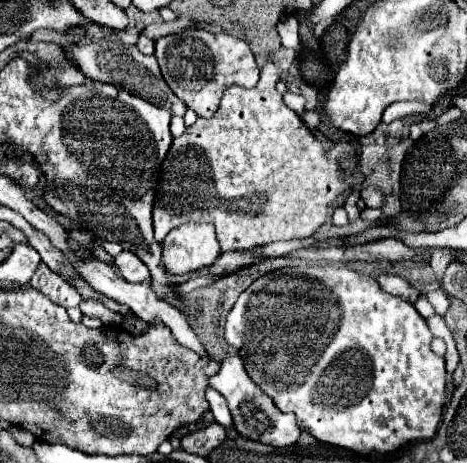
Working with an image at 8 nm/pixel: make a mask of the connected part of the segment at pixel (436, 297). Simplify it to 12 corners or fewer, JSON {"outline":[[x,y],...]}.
{"outline":[[443,290],[425,294],[437,314],[451,308],[451,300]]}

